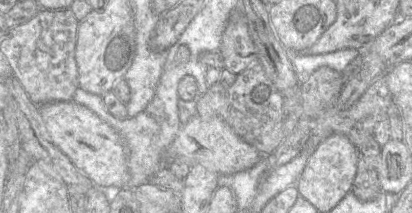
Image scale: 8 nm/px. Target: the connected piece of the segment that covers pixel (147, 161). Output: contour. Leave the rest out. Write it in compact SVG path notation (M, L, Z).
M174 48L167 50L166 61L155 94L147 107L134 117L118 119L108 111L101 96L89 93L80 87L74 93L73 100L76 103L93 111L110 125L123 140L127 151L129 189L135 189L137 186L149 182L159 168L167 166L164 164L165 153L181 128L178 110L178 85L181 79L186 75L193 76L197 81L198 96L205 93L208 88L206 75L209 67L202 64L198 57L193 59L193 55L190 55L187 62L176 63L176 53Z

